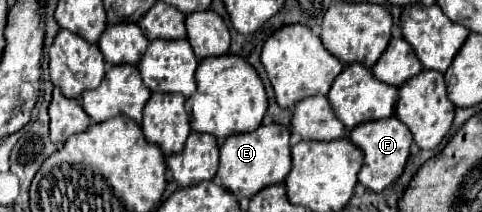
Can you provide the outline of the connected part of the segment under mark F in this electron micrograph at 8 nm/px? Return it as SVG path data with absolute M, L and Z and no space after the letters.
M397 117L361 123L351 131L349 139L365 153L365 161L359 171L359 183L371 191L383 191L403 173L403 167L409 157L409 145L413 141L409 129L405 129L405 125L401 125L401 121L397 121Z

